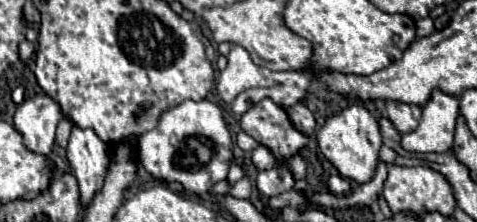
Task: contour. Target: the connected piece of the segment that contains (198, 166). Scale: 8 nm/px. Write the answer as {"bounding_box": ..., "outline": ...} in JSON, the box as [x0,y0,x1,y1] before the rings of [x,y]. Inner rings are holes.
{"bounding_box":[135,100,233,196],"outline":[[[185,100],[159,118],[159,130],[155,128],[139,136],[135,154],[153,178],[177,182],[187,192],[201,196],[209,192],[215,182],[227,178],[227,170],[233,160],[231,146],[233,142],[219,106],[209,100]]]}

